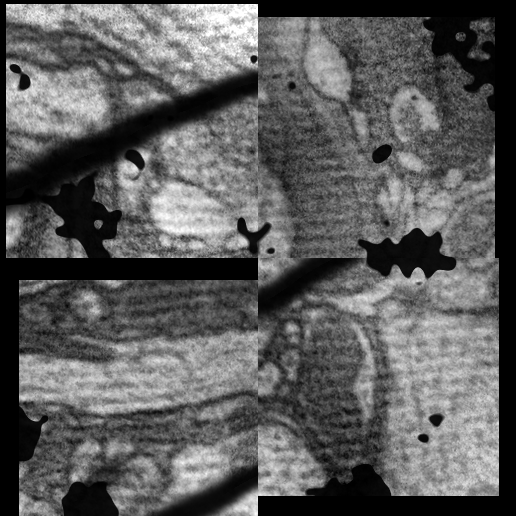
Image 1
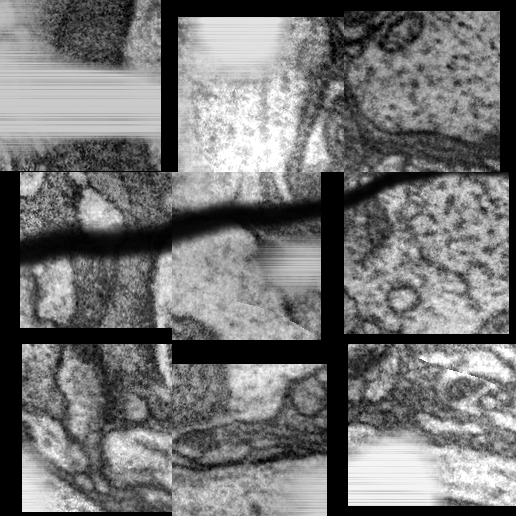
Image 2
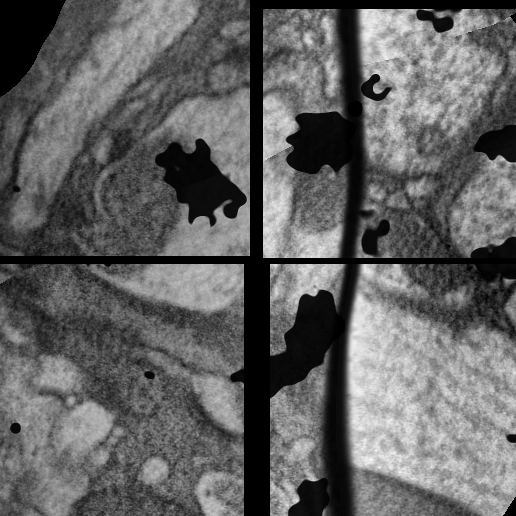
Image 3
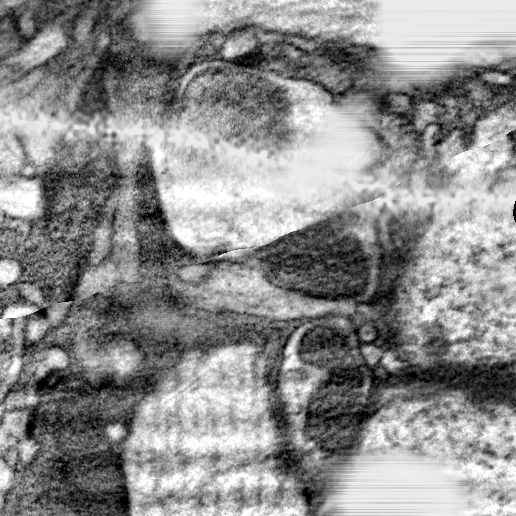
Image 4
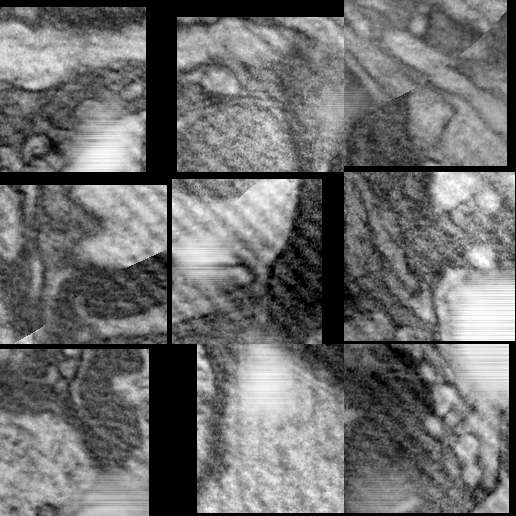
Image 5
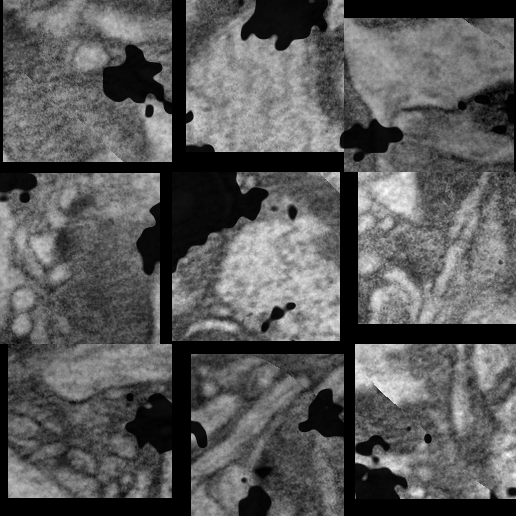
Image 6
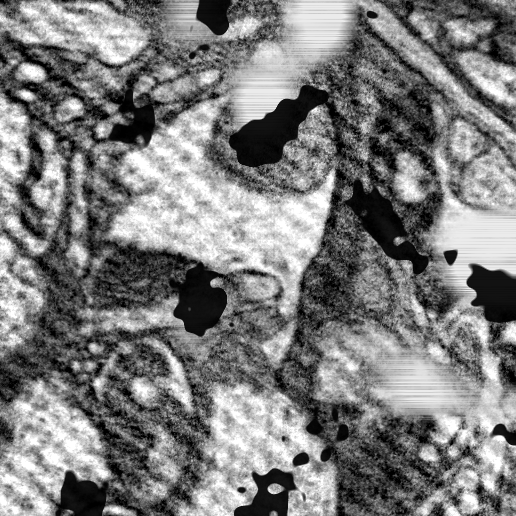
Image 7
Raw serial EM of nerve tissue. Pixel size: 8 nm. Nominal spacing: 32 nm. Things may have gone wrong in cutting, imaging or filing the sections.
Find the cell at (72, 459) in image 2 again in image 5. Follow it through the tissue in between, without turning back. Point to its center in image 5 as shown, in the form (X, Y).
(416, 54)

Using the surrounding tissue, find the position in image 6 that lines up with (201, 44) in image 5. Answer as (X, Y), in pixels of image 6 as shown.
(106, 20)

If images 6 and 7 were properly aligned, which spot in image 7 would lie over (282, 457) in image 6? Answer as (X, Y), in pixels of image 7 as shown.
(410, 113)

